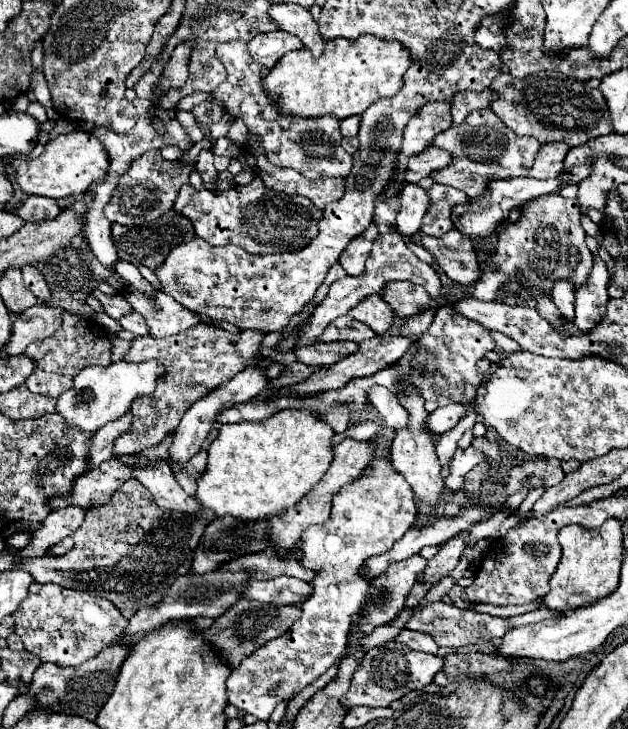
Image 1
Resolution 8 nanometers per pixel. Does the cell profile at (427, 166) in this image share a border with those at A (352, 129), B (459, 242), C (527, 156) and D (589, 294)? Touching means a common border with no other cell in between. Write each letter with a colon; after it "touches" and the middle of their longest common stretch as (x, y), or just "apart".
A: apart
B: apart
C: touches (444, 150)
D: apart

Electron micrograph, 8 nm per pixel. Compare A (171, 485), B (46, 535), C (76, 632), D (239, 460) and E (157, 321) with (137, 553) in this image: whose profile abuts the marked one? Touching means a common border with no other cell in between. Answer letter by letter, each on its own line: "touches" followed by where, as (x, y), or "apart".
A: touches (159, 504)
B: touches (82, 521)
C: touches (86, 592)
D: touches (209, 509)
E: apart

